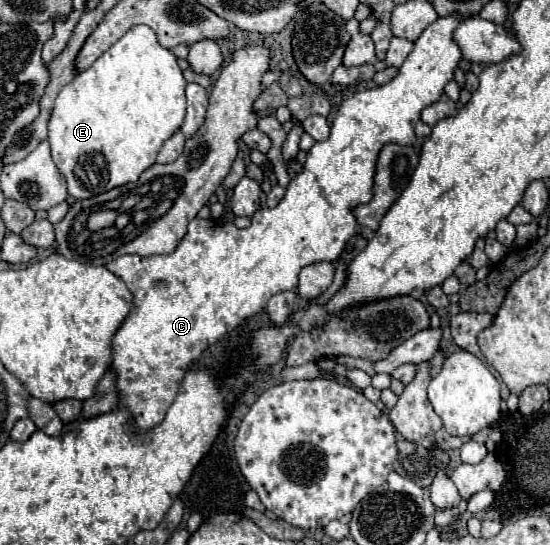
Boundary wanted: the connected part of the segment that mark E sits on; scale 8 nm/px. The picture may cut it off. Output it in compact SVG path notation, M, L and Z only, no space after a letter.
M146 25L132 27L104 55L100 55L86 71L78 73L56 97L48 123L48 143L58 171L68 183L68 193L80 201L114 187L138 181L140 173L154 165L164 141L180 129L186 113L184 97L186 79L176 57L158 45L156 35Z

